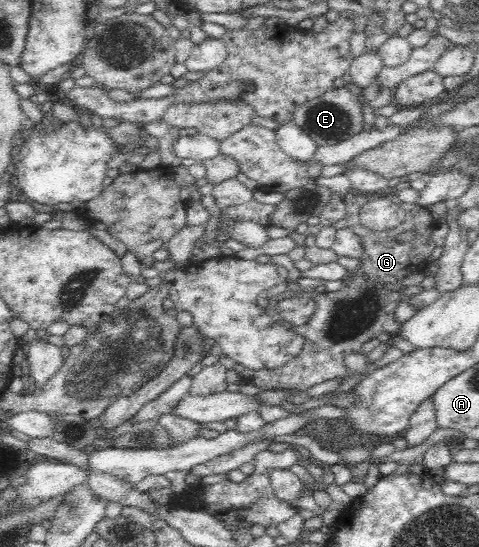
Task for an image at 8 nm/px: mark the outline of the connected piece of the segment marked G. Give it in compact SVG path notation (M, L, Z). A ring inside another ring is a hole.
M351 190L348 192L344 201L347 209L345 213L347 227L361 239L362 246L364 247L365 258L363 259L363 265L359 269L359 272L352 272L349 278L351 279L350 282L348 278L344 278L345 286L339 291L316 293L306 290L304 292L316 301L317 308L308 323L305 323L303 326L292 327L296 333L299 333L303 337L306 344L304 344L300 355L290 361L290 363L273 370L252 371L240 364L236 364L235 361L232 361L232 359L222 354L219 357L219 363L227 370L235 369L235 371L241 375L240 383L256 385L256 387L262 389L262 391L276 391L276 389L297 389L298 392L306 391L313 385L322 383L323 381L342 379L342 377L348 375L350 370L344 366L344 357L346 357L348 353L358 353L366 341L378 337L382 331L389 331L391 334L396 334L399 331L399 325L396 323L396 319L394 319L394 310L403 297L396 290L391 291L384 288L384 283L398 284L404 277L412 275L412 272L422 272L425 267L426 258L428 258L435 249L431 233L436 229L438 221L432 218L431 212L418 208L416 204L408 205L408 203L404 203L405 220L399 226L396 226L388 232L368 230L361 224L361 217L359 216L362 203L364 203L364 201L362 201L364 197L368 197L368 194L354 194ZM405 231L411 231L413 233L411 241L402 242L402 239L399 239L399 235Z

